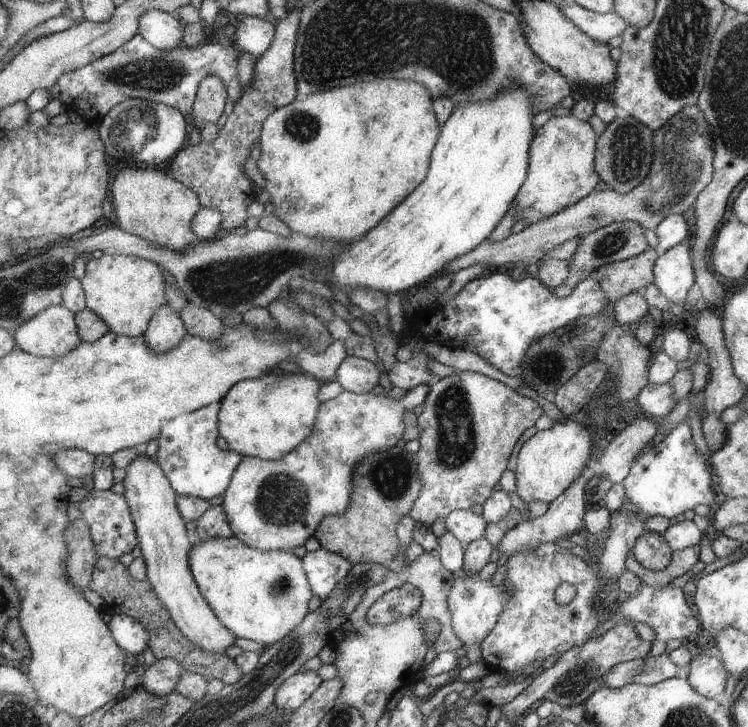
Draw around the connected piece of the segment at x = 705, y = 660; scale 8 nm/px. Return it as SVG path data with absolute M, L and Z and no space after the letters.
M693 656L691 664L687 666L685 680L705 698L711 698L723 692L725 680L729 678L729 672L725 670L723 662L711 656Z

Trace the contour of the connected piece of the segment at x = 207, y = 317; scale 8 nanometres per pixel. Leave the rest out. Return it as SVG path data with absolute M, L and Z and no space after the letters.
M189 304L183 308L181 320L185 324L187 336L195 336L195 338L203 338L203 340L219 340L225 332L225 326L221 326L221 320L217 316L213 316L213 312L209 310L199 310L195 308L195 304Z

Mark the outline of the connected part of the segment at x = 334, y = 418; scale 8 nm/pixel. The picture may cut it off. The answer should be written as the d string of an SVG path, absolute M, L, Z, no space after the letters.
M415 386L401 398L387 398L375 394L351 394L341 392L333 400L321 402L315 430L311 436L291 450L285 458L277 462L261 460L261 458L243 458L237 466L229 488L223 494L223 510L229 518L233 538L239 538L249 548L259 552L291 552L291 548L303 546L303 542L315 536L319 524L327 516L341 516L351 504L353 492L353 474L361 460L367 456L375 456L379 452L395 448L397 440L403 434L403 414L413 412L413 408L427 400L429 386Z

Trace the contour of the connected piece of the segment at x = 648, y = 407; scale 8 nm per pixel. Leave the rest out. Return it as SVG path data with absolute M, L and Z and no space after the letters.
M647 384L639 394L637 394L637 404L639 412L643 416L649 416L653 420L663 420L677 404L675 400L675 390L671 384Z

